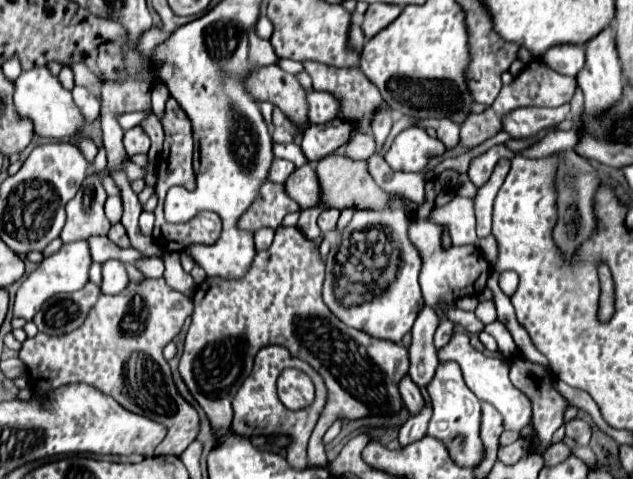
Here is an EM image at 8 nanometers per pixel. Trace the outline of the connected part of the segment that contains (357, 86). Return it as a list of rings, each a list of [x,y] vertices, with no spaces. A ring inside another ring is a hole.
[[[307,61],[307,63],[303,63],[303,65],[305,65],[305,71],[307,71],[307,73],[311,75],[311,79],[313,79],[313,89],[315,89],[315,91],[333,93],[333,97],[337,97],[337,99],[343,103],[341,113],[337,113],[337,117],[343,119],[343,121],[347,121],[347,123],[353,123],[353,125],[355,125],[355,131],[367,133],[375,111],[377,111],[385,101],[383,101],[381,93],[377,91],[377,87],[361,73],[361,69],[357,69],[357,67],[337,69],[337,67],[321,65],[321,63],[315,63],[315,61]]]

